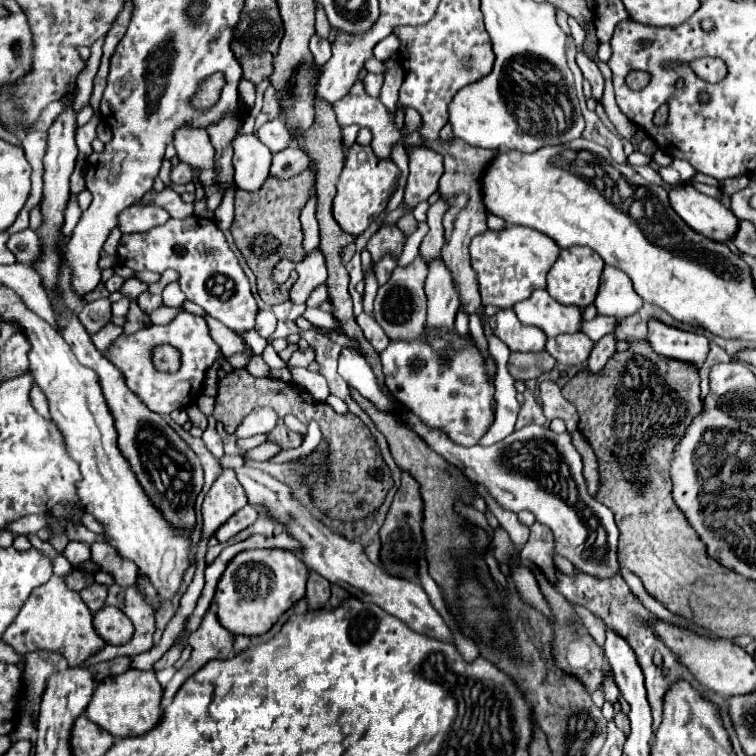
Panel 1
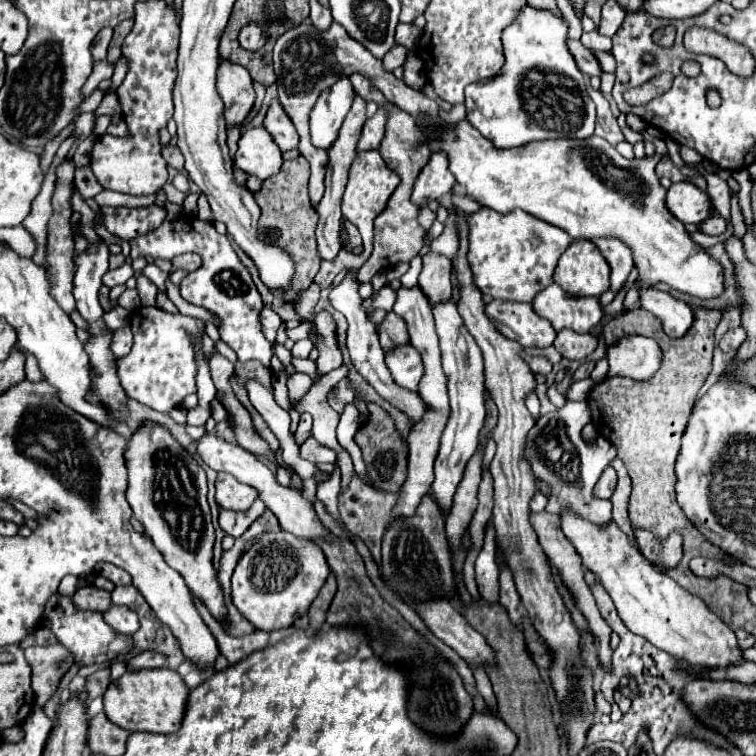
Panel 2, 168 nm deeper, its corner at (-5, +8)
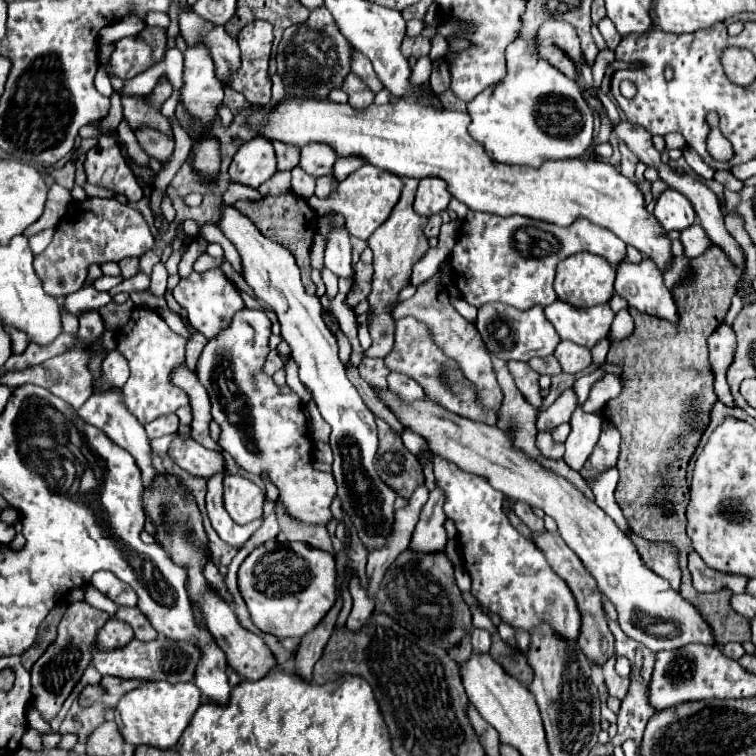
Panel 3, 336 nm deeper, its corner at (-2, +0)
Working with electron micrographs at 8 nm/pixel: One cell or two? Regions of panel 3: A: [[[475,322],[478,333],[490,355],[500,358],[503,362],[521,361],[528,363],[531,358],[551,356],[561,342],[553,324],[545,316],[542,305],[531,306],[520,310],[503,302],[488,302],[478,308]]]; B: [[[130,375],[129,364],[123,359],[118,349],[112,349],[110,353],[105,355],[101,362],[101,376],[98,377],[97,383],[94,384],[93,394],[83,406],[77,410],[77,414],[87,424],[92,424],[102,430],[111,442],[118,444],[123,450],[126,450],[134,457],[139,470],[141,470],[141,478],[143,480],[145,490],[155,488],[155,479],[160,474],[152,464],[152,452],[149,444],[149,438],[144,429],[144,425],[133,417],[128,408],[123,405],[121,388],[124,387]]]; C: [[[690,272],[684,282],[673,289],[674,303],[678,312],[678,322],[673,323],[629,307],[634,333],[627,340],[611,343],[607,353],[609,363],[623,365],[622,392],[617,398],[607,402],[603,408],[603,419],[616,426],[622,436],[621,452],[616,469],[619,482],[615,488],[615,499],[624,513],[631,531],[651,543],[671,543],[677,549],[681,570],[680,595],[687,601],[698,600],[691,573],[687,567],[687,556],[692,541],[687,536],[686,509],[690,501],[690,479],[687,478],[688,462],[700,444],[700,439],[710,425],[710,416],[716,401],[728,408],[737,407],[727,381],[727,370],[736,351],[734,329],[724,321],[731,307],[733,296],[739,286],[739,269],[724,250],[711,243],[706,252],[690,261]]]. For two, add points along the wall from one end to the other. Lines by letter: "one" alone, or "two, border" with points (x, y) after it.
A: one
B: two, border (94, 385), (98, 390), (120, 389)
C: two, border (723, 321), (713, 330), (706, 341), (708, 360), (714, 376), (713, 389), (718, 400)

